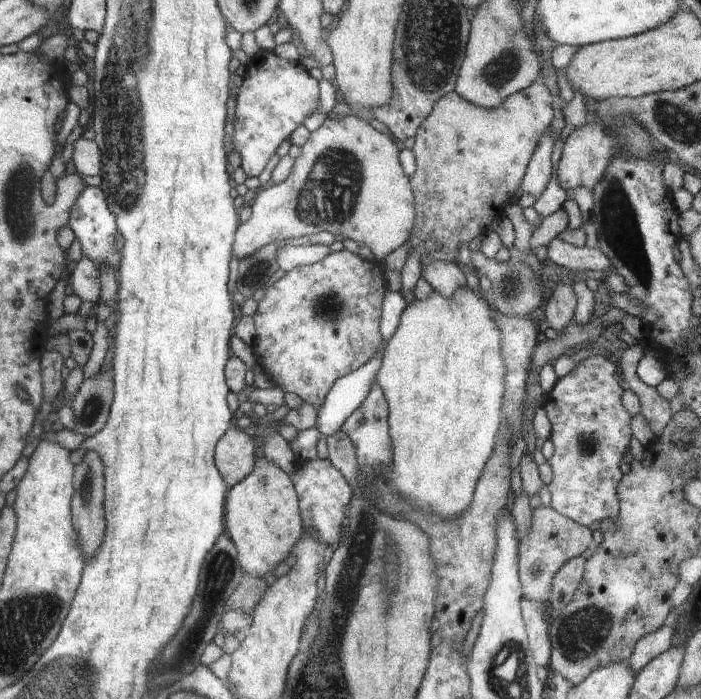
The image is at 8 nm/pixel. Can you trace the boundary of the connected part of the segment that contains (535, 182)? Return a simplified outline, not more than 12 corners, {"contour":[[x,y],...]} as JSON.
{"contour":[[545,132],[529,160],[521,184],[540,196],[552,176],[555,141]]}

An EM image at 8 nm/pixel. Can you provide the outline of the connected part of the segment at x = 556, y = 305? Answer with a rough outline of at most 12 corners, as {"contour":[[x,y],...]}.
{"contour":[[560,281],[543,311],[559,334],[575,315],[573,285]]}

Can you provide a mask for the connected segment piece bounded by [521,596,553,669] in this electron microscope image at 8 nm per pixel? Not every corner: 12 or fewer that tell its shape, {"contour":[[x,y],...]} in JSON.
{"contour":[[524,597],[521,615],[533,659],[550,669],[544,605]]}

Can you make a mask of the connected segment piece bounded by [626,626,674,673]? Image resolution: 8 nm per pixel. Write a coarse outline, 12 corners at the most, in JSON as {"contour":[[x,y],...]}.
{"contour":[[661,626],[634,645],[626,662],[637,673],[674,646],[674,628]]}

